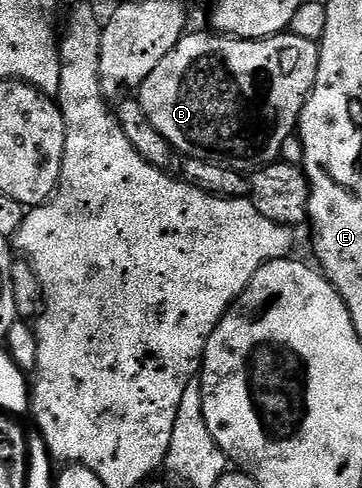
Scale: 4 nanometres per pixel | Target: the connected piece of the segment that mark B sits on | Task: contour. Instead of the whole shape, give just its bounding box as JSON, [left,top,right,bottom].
[135,30,319,173]

